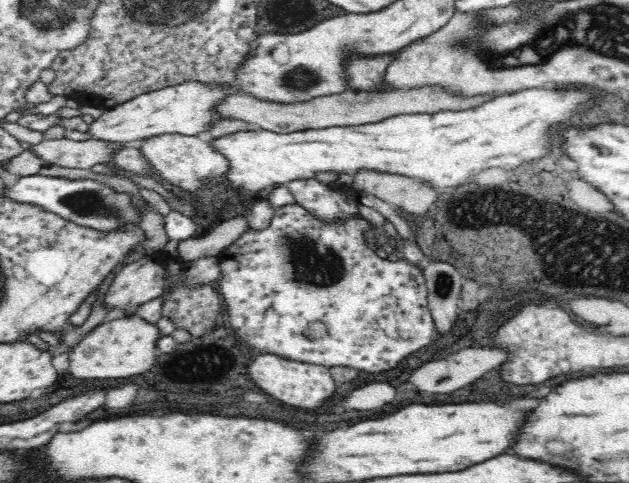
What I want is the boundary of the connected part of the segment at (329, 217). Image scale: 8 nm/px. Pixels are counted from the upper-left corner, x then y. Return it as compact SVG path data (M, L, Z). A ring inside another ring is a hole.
M314 177L299 178L286 184L295 203L320 222L346 222L362 218L358 192L346 185L324 184Z

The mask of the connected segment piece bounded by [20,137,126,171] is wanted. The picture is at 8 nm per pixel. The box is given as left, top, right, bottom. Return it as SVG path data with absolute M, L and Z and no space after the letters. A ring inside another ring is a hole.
M65 137L43 140L37 146L24 141L20 142L20 145L24 147L24 150L36 151L47 164L90 171L99 164L111 164L114 162L114 156L126 148L126 144L120 145L94 139L74 141Z

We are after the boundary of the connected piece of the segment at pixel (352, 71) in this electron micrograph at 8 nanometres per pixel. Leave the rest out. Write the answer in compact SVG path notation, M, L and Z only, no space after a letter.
M358 51L346 53L343 58L345 86L353 91L394 91L394 87L386 83L384 76L396 56L398 51L381 55L364 55Z

